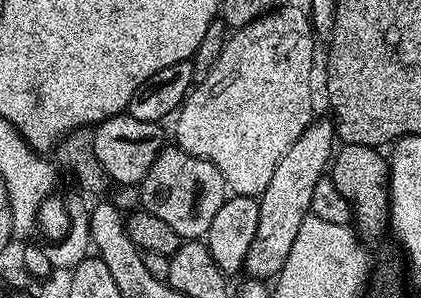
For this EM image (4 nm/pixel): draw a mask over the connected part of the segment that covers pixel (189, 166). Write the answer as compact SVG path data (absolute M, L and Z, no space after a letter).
M178 145L164 146L149 173L145 173L138 191L143 202L140 203L142 210L153 213L153 217L161 217L161 221L167 222L183 241L202 240L217 209L221 209L223 200L229 195L229 188L217 165L189 154Z

